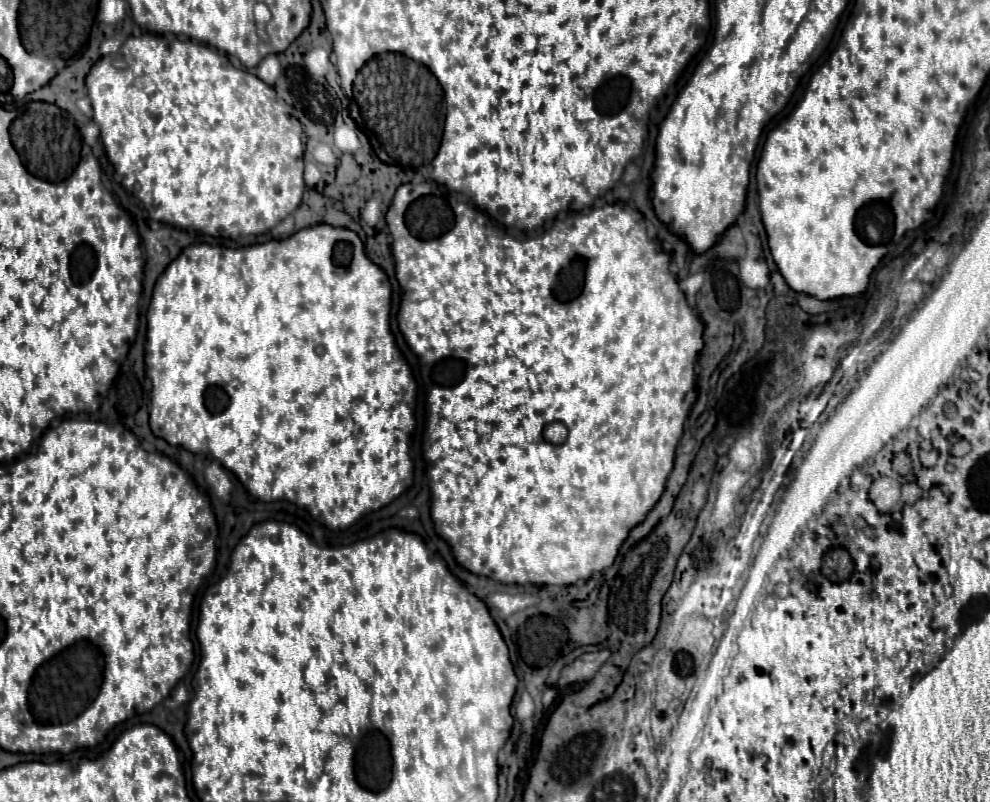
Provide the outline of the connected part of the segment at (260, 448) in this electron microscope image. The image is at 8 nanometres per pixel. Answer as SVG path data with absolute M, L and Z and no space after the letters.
M316 225L300 229L288 239L272 239L268 243L242 249L226 249L216 245L186 247L158 277L146 313L148 331L144 363L146 375L152 381L152 433L170 445L184 447L192 453L204 455L204 447L208 447L210 455L238 477L254 501L290 501L298 507L305 507L324 525L334 529L344 529L366 513L386 507L408 487L408 479L412 475L408 439L414 427L414 411L409 404L414 404L416 399L416 383L410 367L390 331L390 303L391 285L388 277L366 257L360 237L348 229Z

